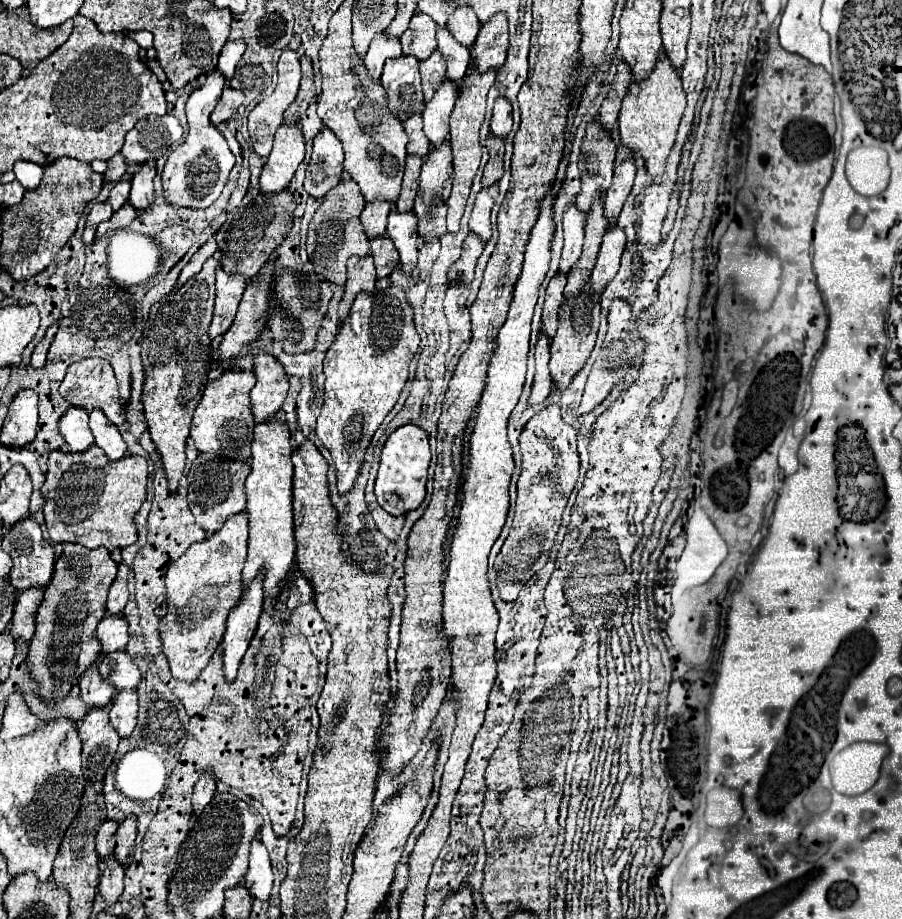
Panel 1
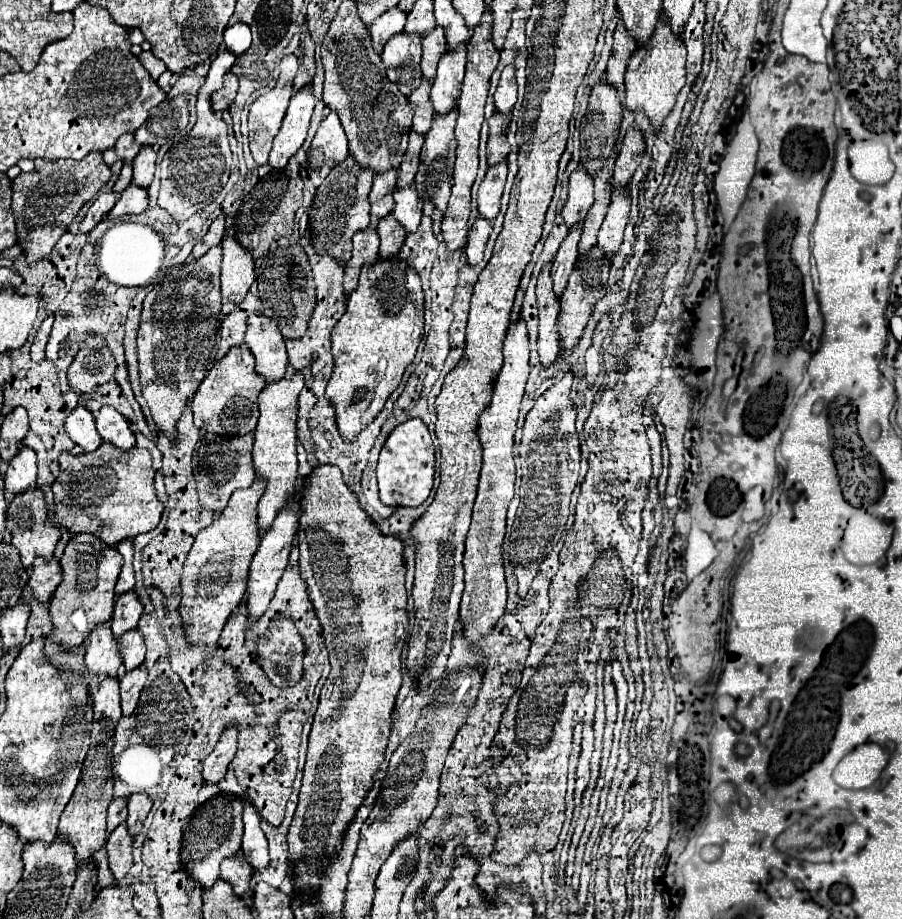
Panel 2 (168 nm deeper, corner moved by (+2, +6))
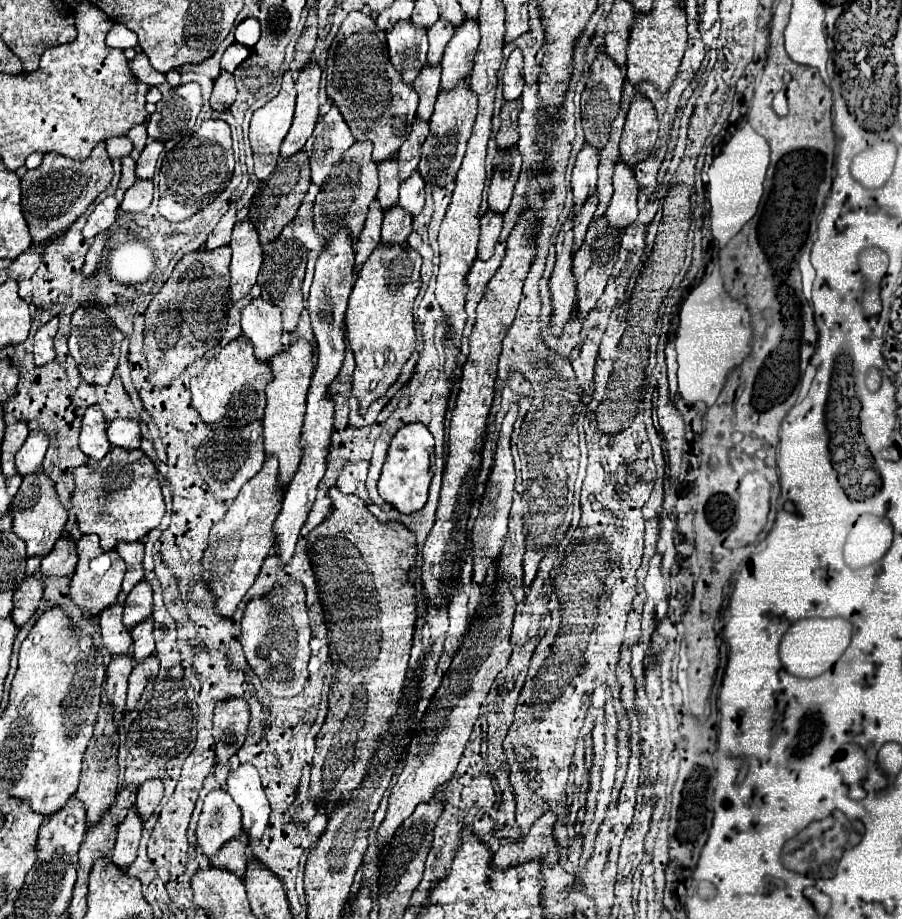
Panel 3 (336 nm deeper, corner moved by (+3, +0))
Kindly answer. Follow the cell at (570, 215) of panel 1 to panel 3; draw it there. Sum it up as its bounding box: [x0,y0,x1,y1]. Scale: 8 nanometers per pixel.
[571,144,599,204]

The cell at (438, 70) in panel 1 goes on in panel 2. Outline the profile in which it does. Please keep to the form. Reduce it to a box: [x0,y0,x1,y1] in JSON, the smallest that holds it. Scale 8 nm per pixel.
[422,26,448,80]

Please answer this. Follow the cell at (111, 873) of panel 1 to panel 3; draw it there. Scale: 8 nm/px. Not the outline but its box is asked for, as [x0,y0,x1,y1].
[113,808,143,868]

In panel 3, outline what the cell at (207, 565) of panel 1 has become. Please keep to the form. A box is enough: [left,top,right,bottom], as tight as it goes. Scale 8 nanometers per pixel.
[203,458,283,618]

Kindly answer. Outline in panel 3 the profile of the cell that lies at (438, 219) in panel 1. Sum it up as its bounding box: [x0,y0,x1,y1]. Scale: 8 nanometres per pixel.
[419,80,477,188]

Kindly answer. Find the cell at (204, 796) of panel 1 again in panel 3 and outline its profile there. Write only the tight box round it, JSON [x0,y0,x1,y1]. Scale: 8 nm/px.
[213,698,249,764]

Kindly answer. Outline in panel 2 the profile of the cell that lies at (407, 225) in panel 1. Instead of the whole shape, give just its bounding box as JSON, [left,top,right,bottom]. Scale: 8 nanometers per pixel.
[392,186,422,232]

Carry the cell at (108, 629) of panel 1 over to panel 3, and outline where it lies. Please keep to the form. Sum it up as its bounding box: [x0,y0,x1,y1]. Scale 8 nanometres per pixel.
[123,580,153,628]

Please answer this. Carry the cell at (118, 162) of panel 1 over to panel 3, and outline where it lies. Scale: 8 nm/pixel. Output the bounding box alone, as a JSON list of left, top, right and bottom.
[127,124,147,156]

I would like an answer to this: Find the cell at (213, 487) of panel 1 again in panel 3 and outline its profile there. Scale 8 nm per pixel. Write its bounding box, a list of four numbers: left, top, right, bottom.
[197,420,265,502]

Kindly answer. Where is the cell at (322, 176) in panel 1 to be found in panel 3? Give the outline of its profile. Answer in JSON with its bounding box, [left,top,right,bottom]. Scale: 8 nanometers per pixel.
[303,104,353,186]

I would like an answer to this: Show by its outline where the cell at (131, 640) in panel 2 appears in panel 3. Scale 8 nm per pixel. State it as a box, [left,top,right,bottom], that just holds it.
[131,618,155,662]

